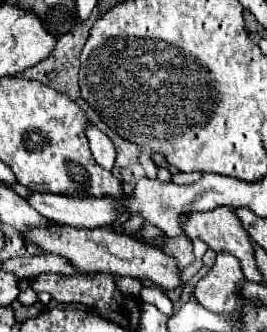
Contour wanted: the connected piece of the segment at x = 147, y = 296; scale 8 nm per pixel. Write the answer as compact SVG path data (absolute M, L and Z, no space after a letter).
M151 286L151 288L143 288L140 292L140 298L147 303L157 306L167 316L172 316L173 303L167 294L163 290L159 290L158 287Z

